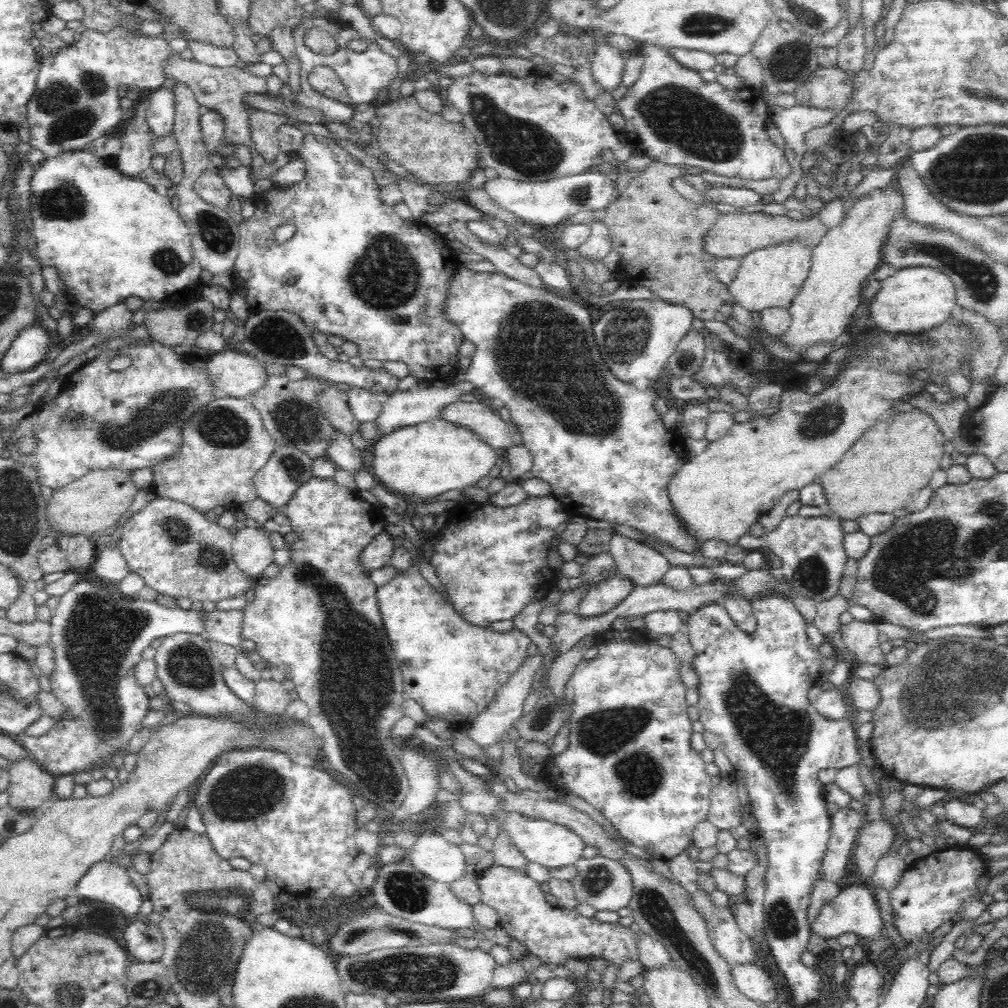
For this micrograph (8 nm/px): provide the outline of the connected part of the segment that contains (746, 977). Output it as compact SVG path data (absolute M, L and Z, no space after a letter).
M757 965L736 966L731 973L740 993L757 1005L778 1002L778 990L770 975Z

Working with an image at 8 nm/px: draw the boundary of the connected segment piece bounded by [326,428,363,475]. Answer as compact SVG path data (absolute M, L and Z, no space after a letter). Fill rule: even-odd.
M334 428L334 436L328 442L326 448L326 458L331 461L337 469L343 469L354 474L358 470L363 470L362 460L359 450L352 445L350 436L341 430Z

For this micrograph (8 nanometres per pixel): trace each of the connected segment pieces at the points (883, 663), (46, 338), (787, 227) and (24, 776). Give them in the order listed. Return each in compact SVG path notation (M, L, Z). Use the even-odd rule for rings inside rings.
M854 619L842 625L840 631L850 657L857 658L862 664L872 664L881 669L888 667L886 655L880 650L879 633L874 622Z
M38 323L20 332L2 360L2 371L30 371L42 364L53 344L52 336L42 327Z
M737 210L736 212L719 215L716 224L706 235L704 248L708 254L717 258L737 259L741 259L743 256L761 248L790 241L802 243L802 245L806 245L812 250L824 238L827 230L826 226L818 220L818 213L801 220L794 220L784 214L770 215L760 211L744 213L742 210Z
M24 756L7 765L10 806L35 810L48 805L52 798L54 778L36 761Z

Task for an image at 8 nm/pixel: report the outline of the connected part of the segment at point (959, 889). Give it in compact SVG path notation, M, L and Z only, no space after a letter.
M956 847L945 848L926 858L917 859L909 866L906 874L902 876L900 884L889 894L894 912L894 922L901 938L904 938L904 941L907 942L914 941L915 938L918 941L919 938L924 938L924 936L931 936L936 928L940 928L942 924L948 922L956 914L956 910L960 908L960 904L966 896L978 894L976 881L979 876L987 875L987 862L980 858L980 854L977 854L976 851Z

